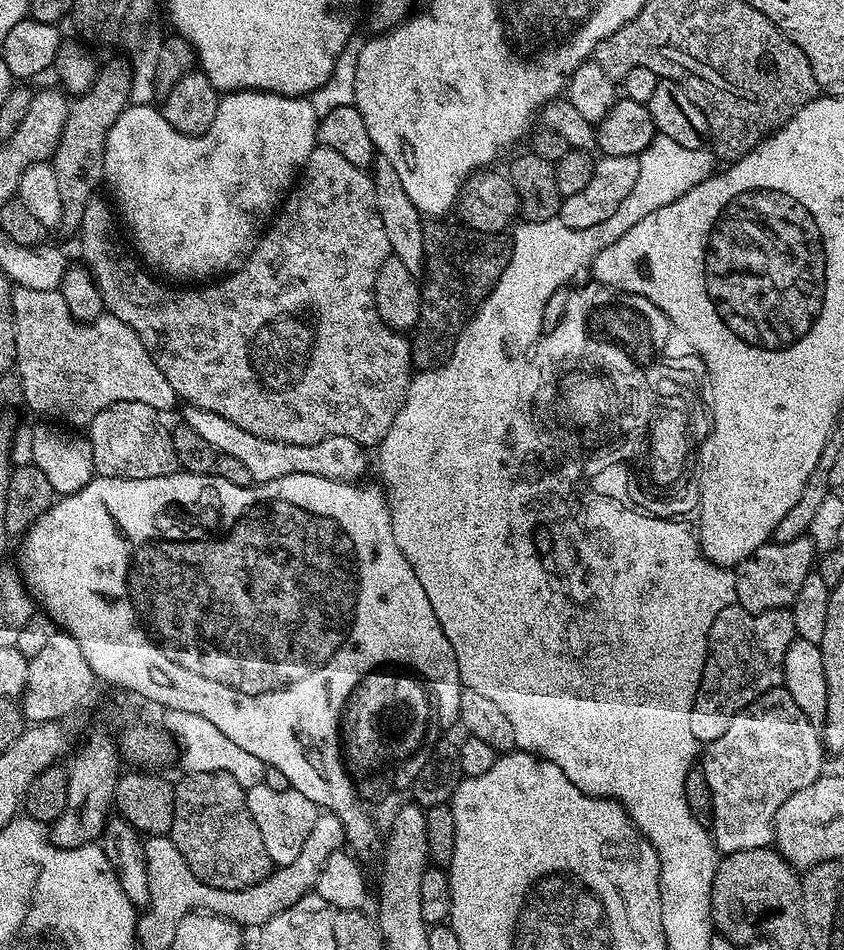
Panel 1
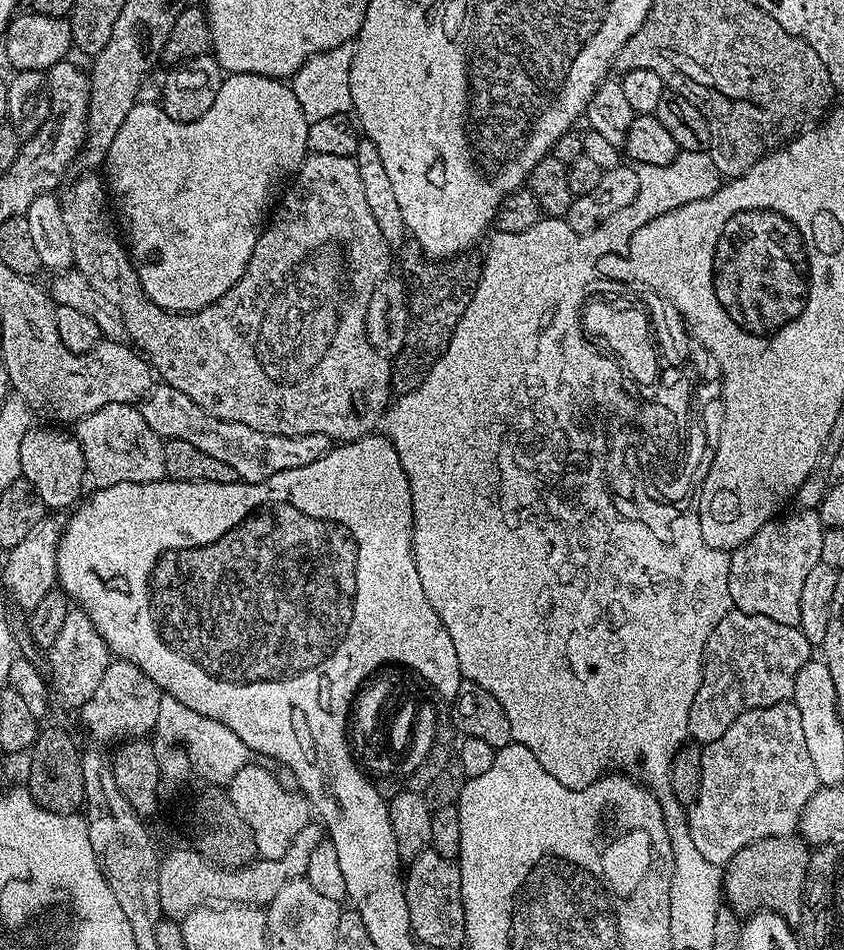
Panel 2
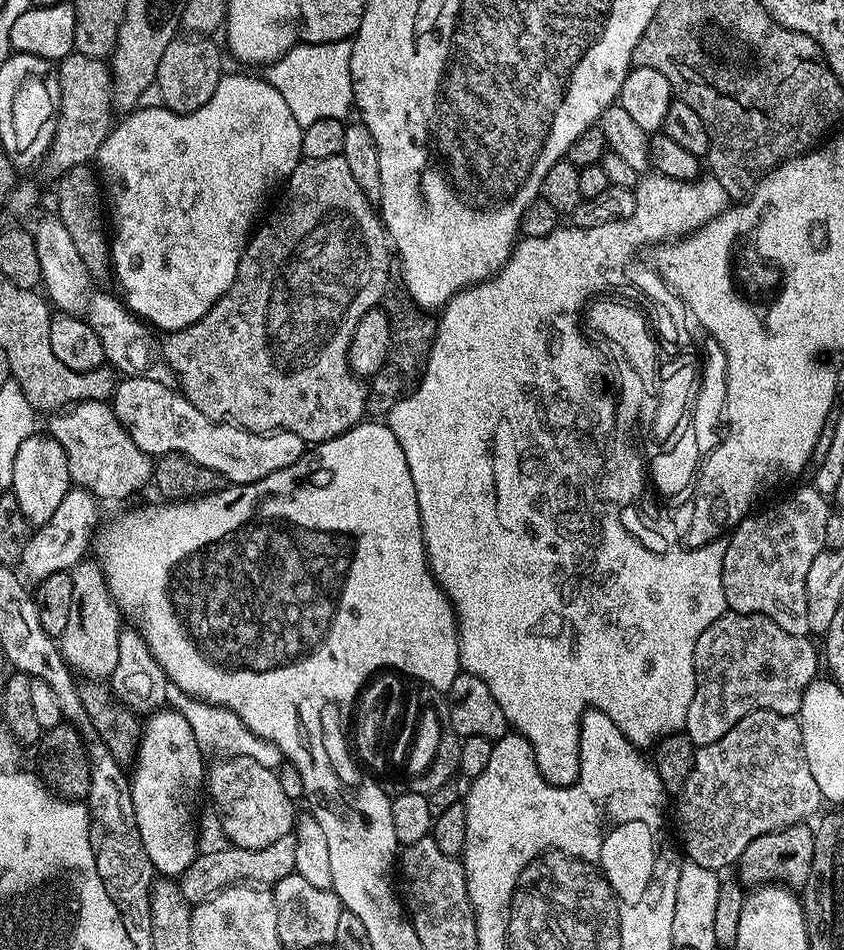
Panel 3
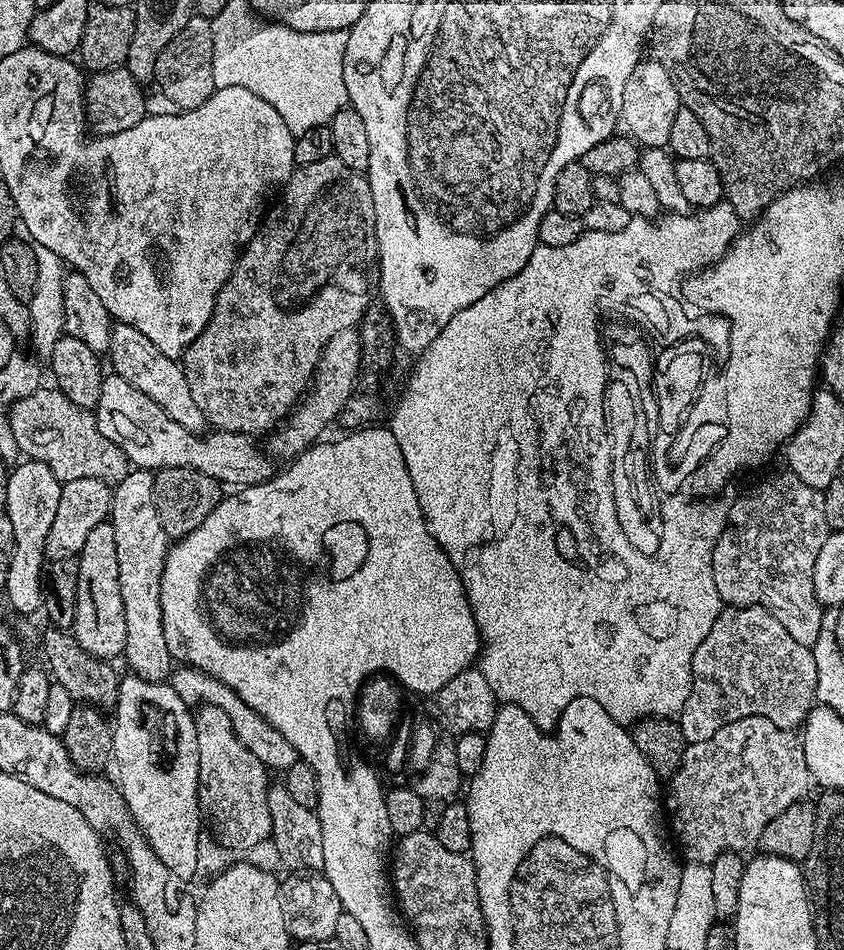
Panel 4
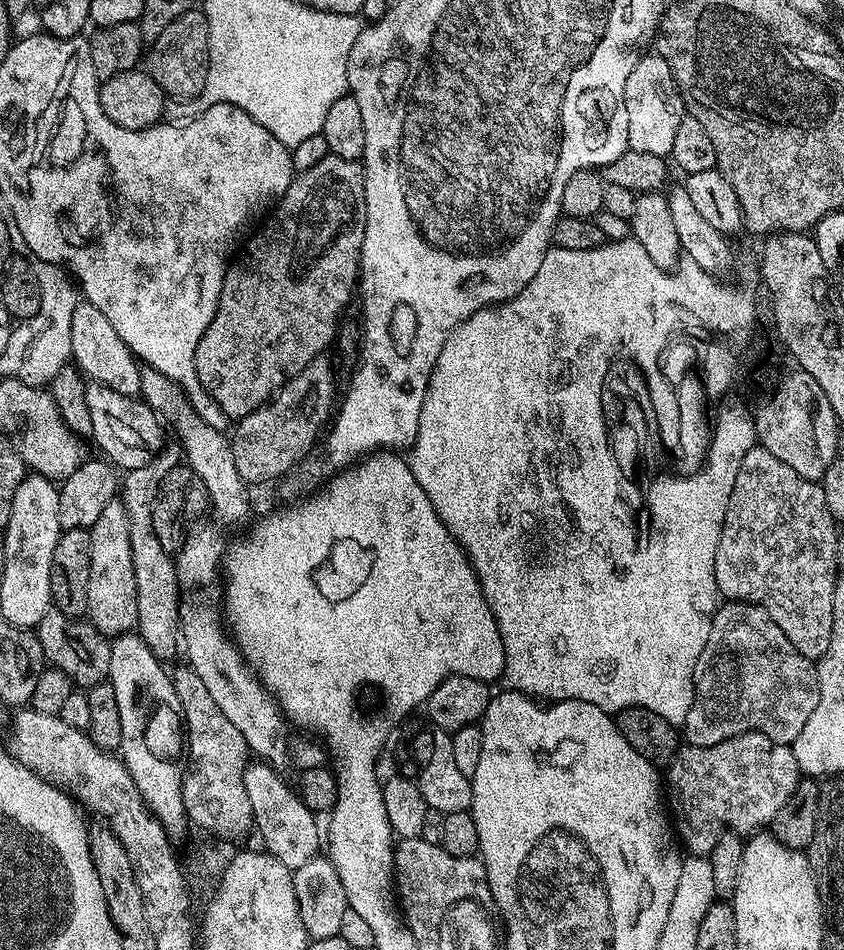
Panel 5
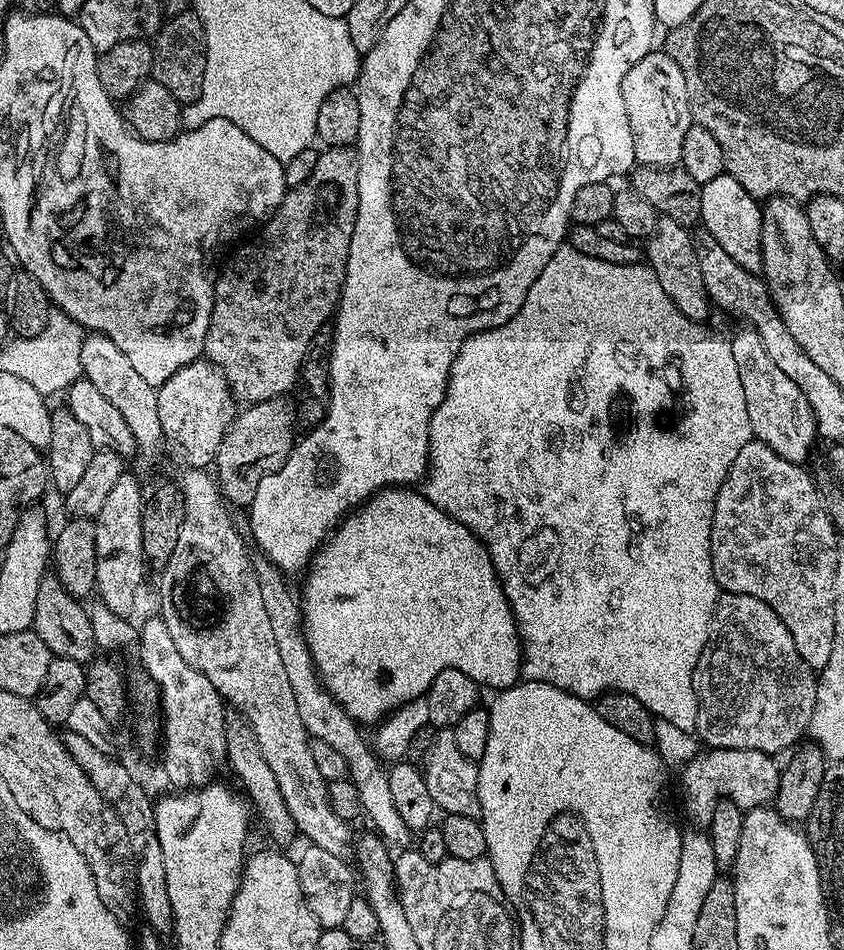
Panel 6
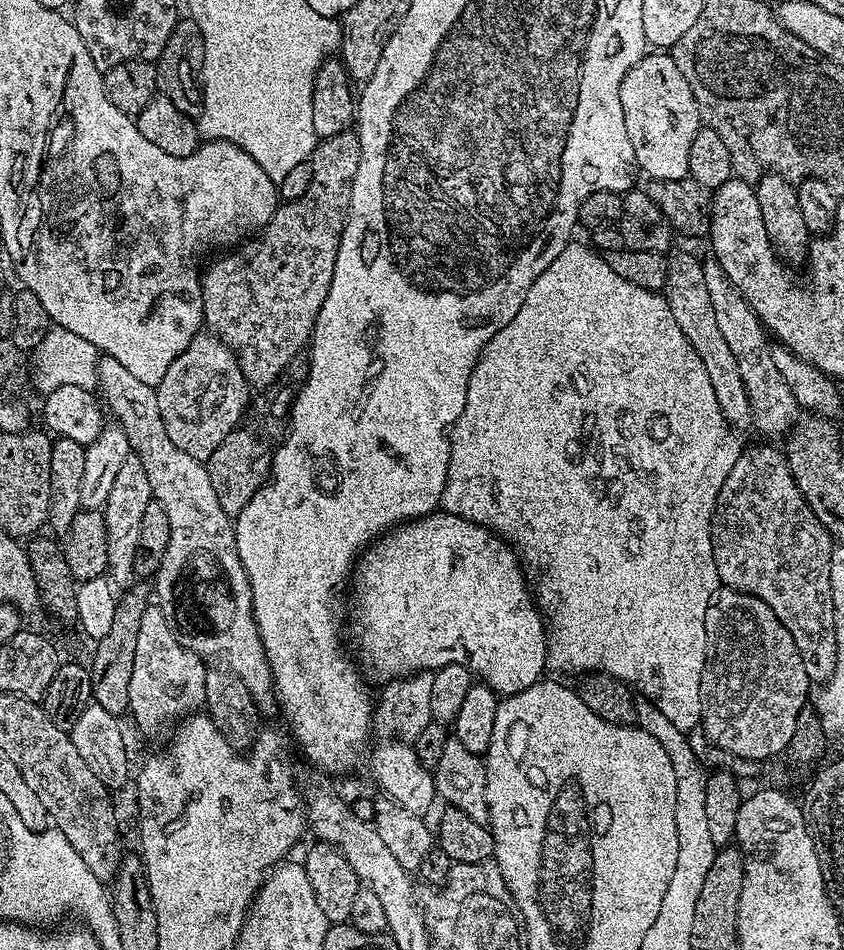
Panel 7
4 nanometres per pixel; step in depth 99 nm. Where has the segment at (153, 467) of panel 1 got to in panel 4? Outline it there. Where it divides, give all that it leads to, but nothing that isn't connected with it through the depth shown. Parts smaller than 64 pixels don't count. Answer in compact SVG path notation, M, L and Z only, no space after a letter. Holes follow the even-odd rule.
M41 386L13 402L8 409L8 425L14 434L17 453L50 466L61 484L74 482L74 478L98 478L98 482L114 486L130 471L126 454L98 430L95 415L70 402L55 387Z

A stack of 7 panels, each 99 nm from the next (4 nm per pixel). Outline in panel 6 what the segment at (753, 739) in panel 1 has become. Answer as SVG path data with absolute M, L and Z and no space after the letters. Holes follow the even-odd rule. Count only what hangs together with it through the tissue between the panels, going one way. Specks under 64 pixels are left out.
M714 748L697 753L696 757L681 769L684 808L687 816L698 828L706 828L713 818L713 812L721 800L730 800L741 811L767 807L776 796L780 784L781 767L774 762L775 757L767 752L756 750L734 750L733 748Z

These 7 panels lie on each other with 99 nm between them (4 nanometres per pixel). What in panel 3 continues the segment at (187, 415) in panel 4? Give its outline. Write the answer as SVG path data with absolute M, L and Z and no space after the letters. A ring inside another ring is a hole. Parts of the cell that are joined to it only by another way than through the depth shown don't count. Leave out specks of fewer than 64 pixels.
M95 291L89 297L88 311L86 313L88 325L98 335L102 344L105 361L125 377L148 377L151 381L160 382L168 387L176 384L176 376L170 370L161 348L159 339L149 325L129 311L127 305L116 295Z

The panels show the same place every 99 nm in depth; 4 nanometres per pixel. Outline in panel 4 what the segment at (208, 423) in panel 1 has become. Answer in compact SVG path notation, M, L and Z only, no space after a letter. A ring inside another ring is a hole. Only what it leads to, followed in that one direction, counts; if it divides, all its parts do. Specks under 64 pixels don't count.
M115 374L105 375L102 386L98 390L98 402L94 409L96 425L114 446L118 446L126 454L129 465L140 470L159 470L161 468L197 468L202 474L210 474L219 480L221 485L236 484L232 486L247 486L261 484L271 480L274 475L273 457L263 447L256 445L255 439L249 438L243 432L222 432L212 430L207 434L197 434L172 421L158 403L152 401L136 390L130 382Z

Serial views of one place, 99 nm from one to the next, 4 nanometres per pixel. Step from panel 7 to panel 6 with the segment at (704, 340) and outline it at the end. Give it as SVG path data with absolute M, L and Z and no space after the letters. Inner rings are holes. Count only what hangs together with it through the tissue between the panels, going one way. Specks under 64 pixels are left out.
M667 218L656 221L656 235L647 237L646 264L658 278L662 290L666 290L679 312L688 320L707 321L710 301L708 291L702 282L702 270L698 266L698 254L693 237L688 237L689 229L685 225Z

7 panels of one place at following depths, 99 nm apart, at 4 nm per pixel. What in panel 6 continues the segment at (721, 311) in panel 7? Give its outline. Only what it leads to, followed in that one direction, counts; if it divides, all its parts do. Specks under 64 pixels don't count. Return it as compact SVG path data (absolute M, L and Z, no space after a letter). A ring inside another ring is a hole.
M740 326L736 333L731 333L730 339L734 362L738 362L738 374L742 378L742 390L746 390L746 410L750 410L753 437L788 462L803 465L818 441L816 419L810 410L810 402L806 402L806 394L774 366L770 354L766 354L766 346L762 346L762 338L758 338L753 328Z

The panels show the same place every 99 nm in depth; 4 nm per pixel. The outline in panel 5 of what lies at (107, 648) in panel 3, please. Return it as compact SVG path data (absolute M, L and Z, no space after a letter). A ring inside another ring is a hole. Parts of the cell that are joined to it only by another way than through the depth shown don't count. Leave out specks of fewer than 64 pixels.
M116 498L106 505L102 514L98 514L98 522L94 522L90 529L90 583L86 586L86 598L88 599L87 619L105 636L115 638L136 628L138 606L136 605L134 562L130 550L130 526L124 505Z

